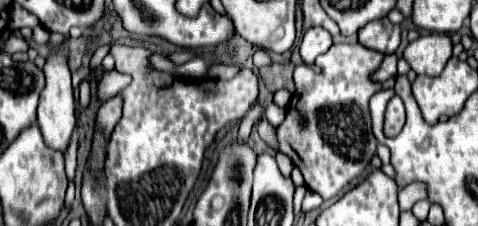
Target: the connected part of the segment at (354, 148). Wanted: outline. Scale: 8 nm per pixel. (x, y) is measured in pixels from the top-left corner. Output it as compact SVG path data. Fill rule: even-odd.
M342 42L318 56L314 64L300 64L294 70L296 92L288 106L286 120L276 128L276 138L280 152L288 154L300 168L306 186L324 200L332 200L344 186L358 178L376 154L378 142L370 128L368 100L378 90L392 88L392 82L376 84L370 80L370 74L380 66L382 58L384 54L360 46L360 42ZM300 116L308 118L304 128L300 126Z

